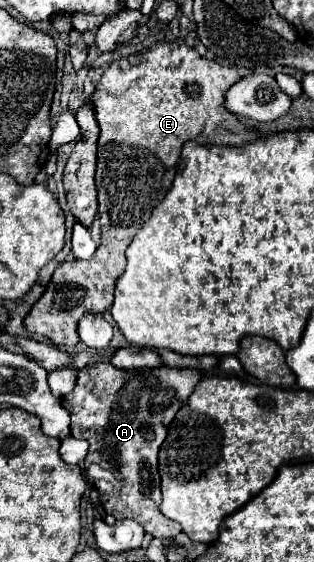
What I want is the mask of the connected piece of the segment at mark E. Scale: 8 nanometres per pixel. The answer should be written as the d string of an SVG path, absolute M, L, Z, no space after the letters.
M161 43L147 53L129 55L125 59L113 61L103 73L97 91L91 101L97 111L99 121L99 151L97 151L97 193L99 193L99 223L101 223L101 245L91 259L75 259L61 263L43 293L43 297L33 305L29 317L25 319L25 329L35 335L49 337L55 345L75 347L81 339L77 333L77 323L87 313L103 313L113 303L113 289L119 273L125 271L125 249L149 219L151 211L161 203L161 199L171 189L173 177L177 173L177 163L181 147L185 141L211 143L211 145L243 145L257 141L265 135L253 127L245 127L231 111L225 107L225 93L231 85L239 81L239 75L231 67L221 67L215 61L203 59L195 49L187 45Z

